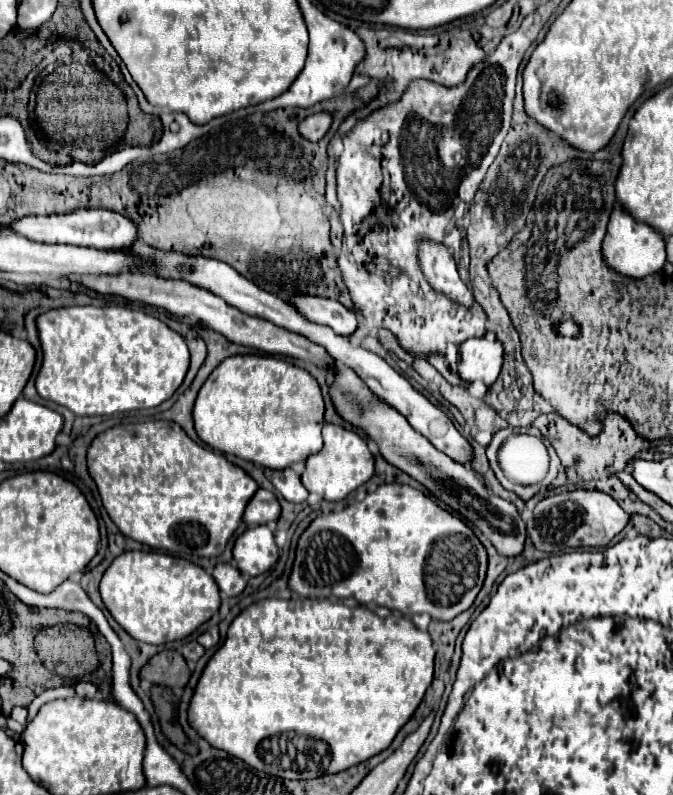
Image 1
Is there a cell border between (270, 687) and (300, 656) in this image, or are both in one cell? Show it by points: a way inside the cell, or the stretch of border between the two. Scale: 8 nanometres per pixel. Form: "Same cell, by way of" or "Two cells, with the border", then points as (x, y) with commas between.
Same cell, by way of (283, 663)

